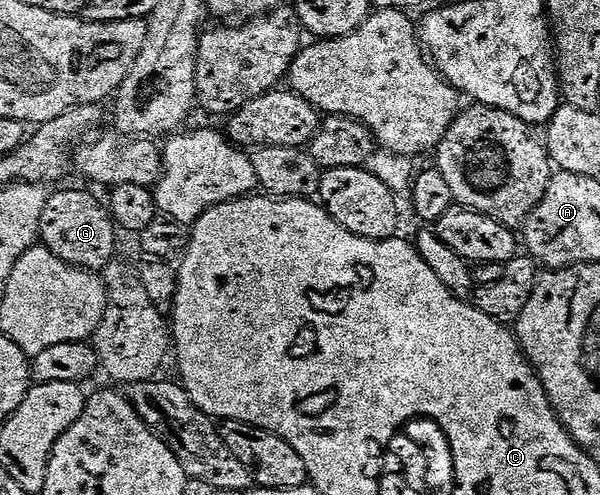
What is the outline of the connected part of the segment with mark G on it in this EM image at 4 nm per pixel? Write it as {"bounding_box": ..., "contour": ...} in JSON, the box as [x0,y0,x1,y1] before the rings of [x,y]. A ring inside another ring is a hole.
{"bounding_box":[40,191,119,272],"contour":[[[53,191],[41,218],[40,242],[70,266],[100,272],[116,258],[119,236],[109,208],[85,191]]]}

